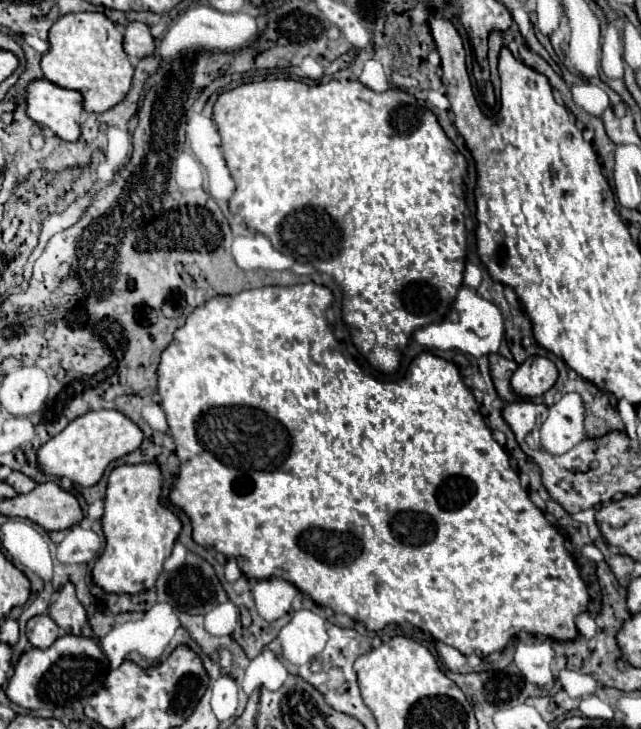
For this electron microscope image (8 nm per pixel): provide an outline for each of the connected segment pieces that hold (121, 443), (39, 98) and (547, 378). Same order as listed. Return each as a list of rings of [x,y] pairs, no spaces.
[[[98,410],[98,412],[88,412],[76,420],[72,420],[60,434],[56,434],[50,442],[46,442],[40,450],[38,450],[38,462],[40,468],[46,474],[52,476],[68,476],[72,482],[80,484],[80,486],[94,486],[106,466],[128,454],[134,452],[144,440],[142,430],[122,412],[118,410]]]
[[[34,80],[28,88],[26,114],[40,126],[50,128],[56,136],[76,142],[82,134],[82,94],[78,90],[60,88],[48,80]]]
[[[532,356],[512,374],[512,390],[520,396],[542,396],[554,386],[556,378],[558,370],[550,358]]]

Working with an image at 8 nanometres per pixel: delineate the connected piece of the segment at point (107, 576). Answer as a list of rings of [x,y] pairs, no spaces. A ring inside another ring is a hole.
[[[158,462],[122,464],[108,476],[102,530],[106,548],[94,564],[92,580],[112,594],[138,594],[154,586],[164,560],[180,534],[180,520],[160,502],[162,472]]]

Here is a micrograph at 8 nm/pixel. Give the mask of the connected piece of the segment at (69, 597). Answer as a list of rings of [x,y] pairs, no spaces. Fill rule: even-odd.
[[[72,582],[64,584],[56,600],[50,604],[50,616],[64,634],[80,634],[86,624],[86,610],[76,598],[76,588]]]

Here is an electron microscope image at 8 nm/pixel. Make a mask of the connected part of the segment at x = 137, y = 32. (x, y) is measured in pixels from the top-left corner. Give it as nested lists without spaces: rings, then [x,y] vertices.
[[[132,22],[124,30],[124,52],[130,58],[148,58],[156,50],[150,28],[142,22]]]

